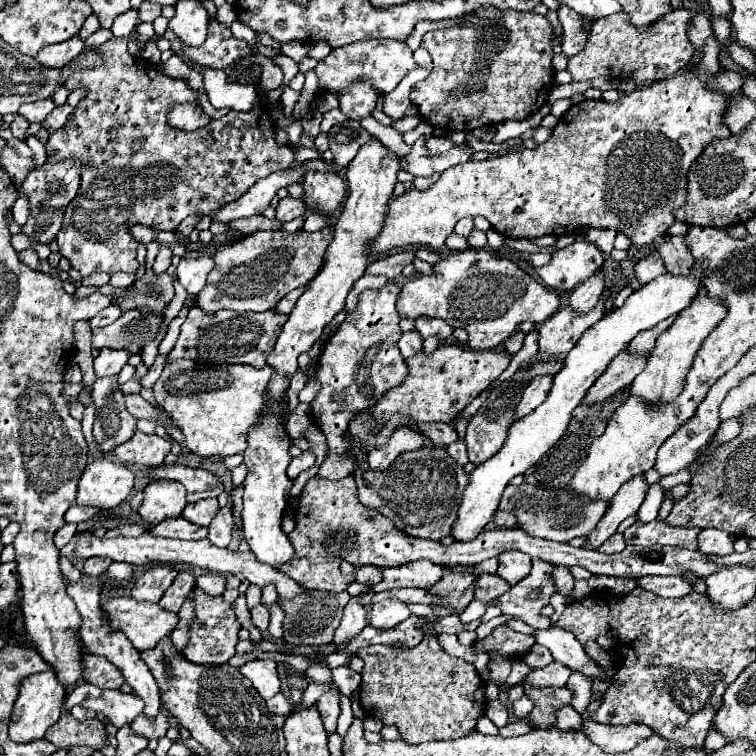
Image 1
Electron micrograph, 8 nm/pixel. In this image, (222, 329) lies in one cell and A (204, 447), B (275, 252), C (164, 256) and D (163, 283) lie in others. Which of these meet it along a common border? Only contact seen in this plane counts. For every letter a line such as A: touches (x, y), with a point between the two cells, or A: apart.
A: touches (217, 364)
B: touches (233, 310)
C: apart
D: apart

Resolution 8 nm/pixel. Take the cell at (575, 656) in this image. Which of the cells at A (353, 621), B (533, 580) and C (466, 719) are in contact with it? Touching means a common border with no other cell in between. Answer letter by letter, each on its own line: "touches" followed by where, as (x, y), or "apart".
A: apart
B: touches (543, 628)
C: apart

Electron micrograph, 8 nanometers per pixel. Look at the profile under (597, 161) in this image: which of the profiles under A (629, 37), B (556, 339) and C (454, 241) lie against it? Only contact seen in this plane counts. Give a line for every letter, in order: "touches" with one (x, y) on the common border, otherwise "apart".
A: touches (662, 79)
B: apart
C: touches (446, 239)

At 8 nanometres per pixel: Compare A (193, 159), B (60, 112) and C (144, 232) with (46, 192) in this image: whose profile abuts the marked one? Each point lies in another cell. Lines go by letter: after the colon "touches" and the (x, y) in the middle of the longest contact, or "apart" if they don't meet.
A: touches (78, 188)
B: apart
C: apart

